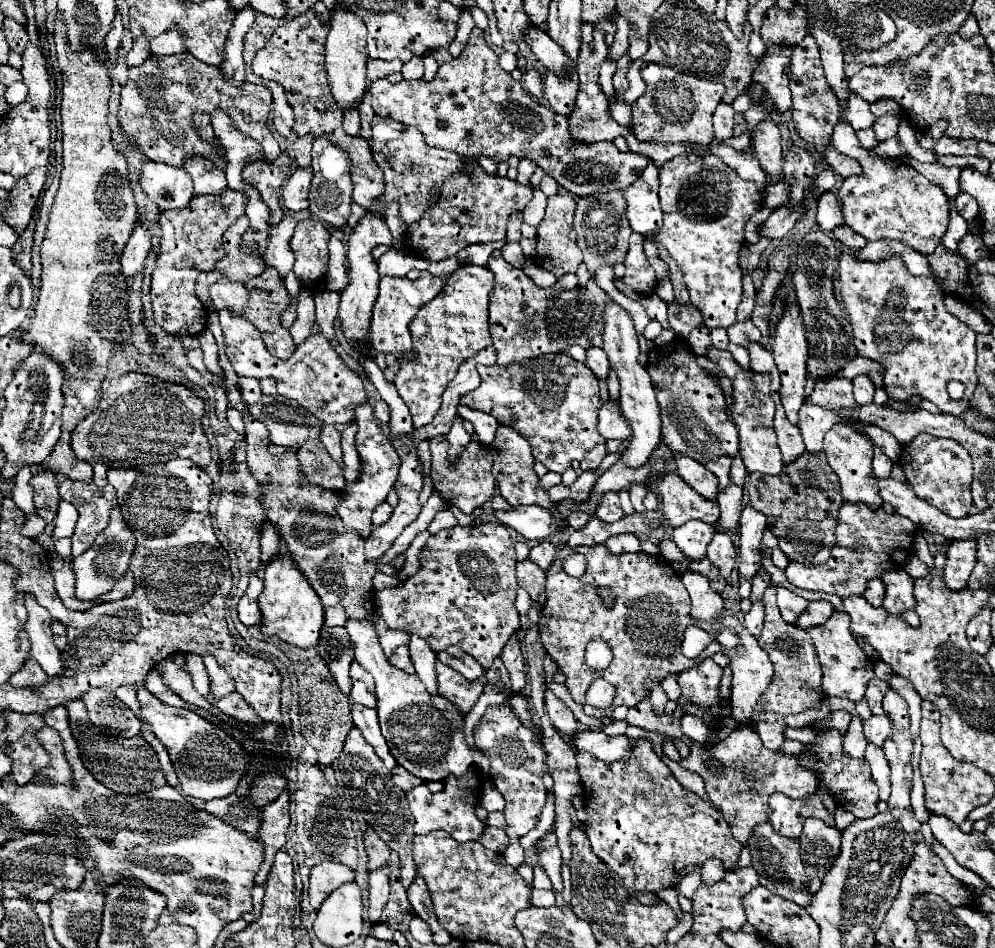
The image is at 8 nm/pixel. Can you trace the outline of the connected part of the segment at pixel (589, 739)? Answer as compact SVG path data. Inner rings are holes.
M579 731L573 735L571 743L579 751L587 751L595 759L601 759L609 765L615 761L627 761L633 749L633 739L629 739L627 735L609 737L603 731Z

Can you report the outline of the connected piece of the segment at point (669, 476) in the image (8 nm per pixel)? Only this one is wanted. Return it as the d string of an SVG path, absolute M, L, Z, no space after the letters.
M671 471L657 479L657 495L661 497L661 511L669 527L679 527L691 519L713 525L719 519L717 501L699 497L695 489L689 489L687 481L679 473Z

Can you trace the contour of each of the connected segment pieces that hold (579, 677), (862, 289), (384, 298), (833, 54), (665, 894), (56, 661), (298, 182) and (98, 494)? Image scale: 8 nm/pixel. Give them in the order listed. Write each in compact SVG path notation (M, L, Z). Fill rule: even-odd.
M605 545L561 549L547 569L547 599L539 617L541 643L557 663L559 671L565 673L565 687L569 689L575 703L583 705L583 711L591 717L609 717L617 705L633 707L651 689L653 681L661 681L667 673L681 673L693 667L697 659L681 655L683 631L689 625L699 625L689 615L689 593L681 581L681 575L671 569L663 557L653 557L643 551L613 555ZM571 553L581 553L587 559L585 575L575 579L563 571L563 559ZM609 587L613 591L613 605L607 607L599 597L597 589ZM593 639L603 639L613 651L613 661L605 671L593 671L585 663L585 647ZM603 677L617 693L609 709L595 709L585 705L585 691L589 685Z
M845 251L839 257L839 293L845 301L845 313L853 327L853 341L861 357L879 361L885 367L883 381L889 399L905 401L911 395L921 395L935 403L943 413L959 417L975 393L975 337L977 333L969 329L963 321L953 317L943 305L943 291L931 277L913 277L907 273L901 257L891 257L887 261L857 261L855 251ZM949 381L961 381L965 385L965 395L955 401L947 393Z
M422 271L417 281L411 281L407 277L381 277L379 299L375 301L371 329L369 329L369 341L371 341L373 349L381 351L381 353L395 353L399 359L403 355L409 355L411 353L411 335L409 335L407 325L427 301L437 297L439 291L443 291L445 283L447 283L447 277L435 277L429 271Z
M813 27L813 37L821 49L821 63L823 63L823 69L825 69L831 89L835 91L839 101L847 101L847 97L851 95L851 89L847 85L849 79L845 77L845 69L843 69L845 67L843 47L841 47L839 39L819 27Z
M665 889L665 891L659 891L659 893L655 893L655 895L659 895L667 905L671 905L671 907L673 907L678 918L678 924L680 924L683 920L683 912L679 901L677 901L677 893L675 893L675 889Z
M29 593L25 595L25 607L29 611L25 633L31 641L31 655L37 659L37 663L43 667L43 671L49 677L61 675L63 665L61 665L59 649L53 643L53 633L49 629L49 623L51 623L49 611L39 607L39 603Z
M305 167L305 169L297 169L285 183L283 187L283 205L289 209L289 211L303 211L309 207L309 199L307 199L307 193L309 193L309 185L311 185L311 177L313 177L313 171L311 167Z
M65 479L59 485L61 499L75 505L79 521L73 533L73 557L83 555L95 541L95 537L107 527L109 511L117 507L113 485L97 487L93 481Z

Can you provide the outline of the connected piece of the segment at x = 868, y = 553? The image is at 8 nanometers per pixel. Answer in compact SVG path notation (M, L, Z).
M843 503L837 515L837 537L857 537L857 547L847 545L835 545L831 549L831 557L823 565L803 565L799 561L791 561L785 569L789 583L801 589L815 589L825 593L835 593L839 597L849 595L863 595L867 589L867 583L873 577L881 577L881 573L887 573L887 569L899 569L905 565L907 557L913 551L913 537L915 537L915 525L907 521L907 517L899 513L885 513L883 509L871 511L863 503Z

